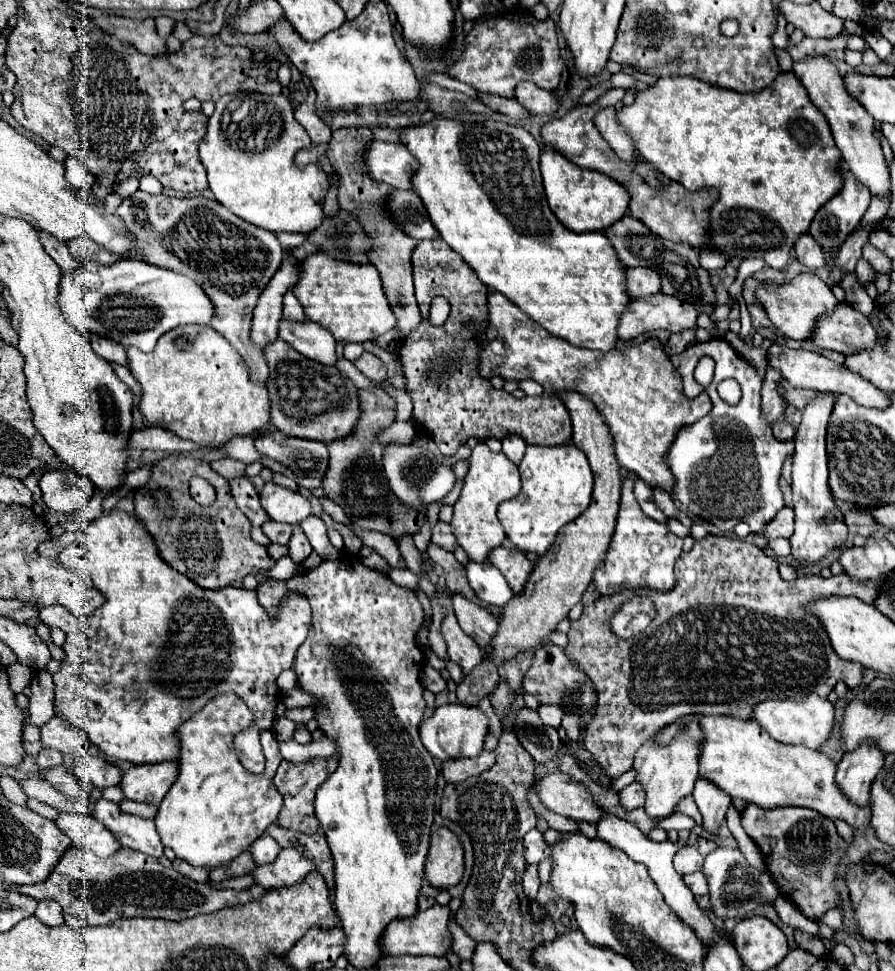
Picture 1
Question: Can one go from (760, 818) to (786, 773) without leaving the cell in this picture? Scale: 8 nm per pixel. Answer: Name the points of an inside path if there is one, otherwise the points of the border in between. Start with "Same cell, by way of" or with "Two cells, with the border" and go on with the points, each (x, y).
Two cells, with the border (749, 804), (757, 805), (762, 809), (777, 809), (778, 807), (787, 806), (807, 807), (822, 813), (828, 819), (834, 820)

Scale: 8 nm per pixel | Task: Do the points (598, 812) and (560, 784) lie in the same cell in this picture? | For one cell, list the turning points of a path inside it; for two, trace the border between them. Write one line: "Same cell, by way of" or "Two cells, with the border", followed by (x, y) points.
Same cell, by way of (583, 793)

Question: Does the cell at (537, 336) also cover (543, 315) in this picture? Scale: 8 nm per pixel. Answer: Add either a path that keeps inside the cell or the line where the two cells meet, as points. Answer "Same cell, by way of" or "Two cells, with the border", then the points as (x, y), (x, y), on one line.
Two cells, with the border (494, 292), (500, 292), (502, 295), (505, 295), (514, 305), (517, 305), (553, 336), (565, 339), (576, 347), (591, 349)

